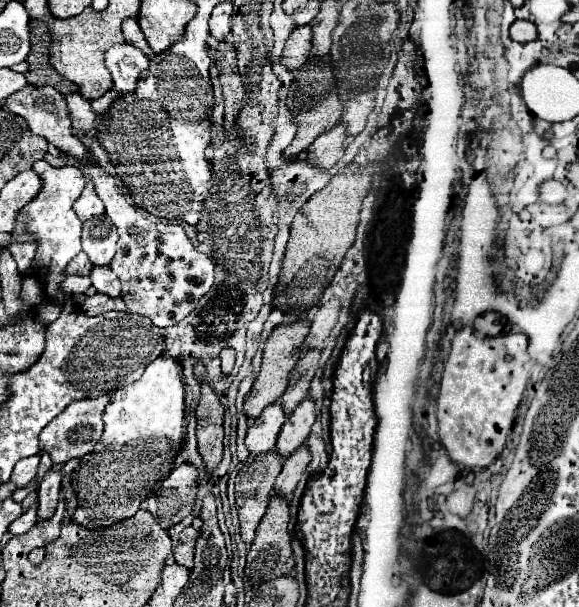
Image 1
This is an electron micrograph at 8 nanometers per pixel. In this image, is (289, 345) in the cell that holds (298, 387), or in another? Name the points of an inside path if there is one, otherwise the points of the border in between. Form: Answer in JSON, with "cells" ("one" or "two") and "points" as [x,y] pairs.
{"cells":"two","points":[[280,400],[281,395],[287,390],[290,376],[293,369],[296,369],[302,352]]}

